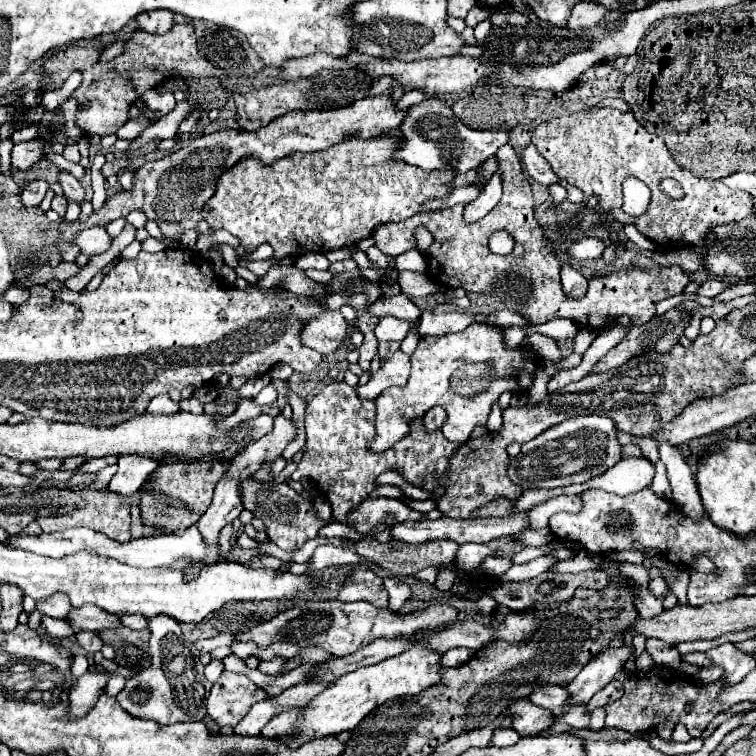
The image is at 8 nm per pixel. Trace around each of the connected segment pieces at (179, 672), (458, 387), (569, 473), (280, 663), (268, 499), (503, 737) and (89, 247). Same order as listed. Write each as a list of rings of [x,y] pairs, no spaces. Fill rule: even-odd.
[[[168,615],[150,617],[150,667],[126,681],[126,687],[118,693],[116,701],[124,711],[138,719],[150,719],[166,727],[178,721],[204,721],[206,695],[212,687],[204,677],[204,665],[196,643],[188,641],[180,629],[180,623],[168,619]],[[166,715],[168,717],[154,717]]]
[[[472,323],[464,331],[444,337],[420,337],[416,351],[410,355],[410,363],[412,371],[406,387],[384,389],[376,399],[376,439],[372,441],[374,451],[384,451],[408,435],[406,423],[396,423],[396,415],[404,419],[422,417],[426,409],[436,405],[446,411],[446,421],[442,425],[444,437],[464,443],[476,425],[486,425],[494,401],[504,391],[524,393],[532,387],[536,377],[536,357],[532,351],[524,347],[508,349],[502,331],[486,323]]]
[[[578,415],[558,427],[550,427],[528,443],[510,459],[508,477],[522,489],[554,489],[574,483],[586,483],[620,461],[620,443],[616,441],[616,425],[602,415]]]
[[[276,657],[276,659],[272,659],[272,661],[260,661],[260,663],[258,663],[258,669],[260,669],[262,673],[272,675],[272,677],[282,677],[286,663],[288,663],[288,659]]]
[[[248,479],[248,483],[244,483],[242,499],[244,499],[244,507],[252,511],[254,517],[264,521],[268,537],[282,549],[300,549],[308,539],[314,539],[318,535],[318,529],[322,525],[326,525],[316,517],[312,501],[304,499],[286,483],[274,485],[274,483],[258,483],[254,479]]]
[[[498,729],[496,735],[492,737],[492,745],[514,745],[520,739],[520,735],[514,729]]]
[[[88,227],[88,229],[84,229],[84,231],[80,231],[76,235],[76,239],[72,241],[72,245],[76,245],[82,255],[92,257],[92,255],[108,251],[110,241],[112,239],[108,237],[108,233],[106,233],[104,227]]]

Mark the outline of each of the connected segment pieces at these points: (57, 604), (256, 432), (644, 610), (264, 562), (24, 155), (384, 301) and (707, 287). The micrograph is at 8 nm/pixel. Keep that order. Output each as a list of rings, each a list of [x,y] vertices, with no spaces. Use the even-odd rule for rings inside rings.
[[[56,593],[48,599],[40,599],[38,601],[38,609],[48,615],[48,617],[58,617],[58,619],[64,619],[70,611],[72,611],[72,605],[70,605],[70,599],[68,595],[62,595],[62,593]]]
[[[260,415],[260,417],[252,419],[252,421],[248,421],[248,427],[252,427],[252,435],[248,435],[248,439],[244,439],[244,443],[266,435],[266,433],[272,429],[272,421],[274,421],[274,419],[268,417],[268,415]]]
[[[638,587],[638,591],[636,591],[636,609],[638,609],[640,617],[644,617],[644,619],[646,617],[654,619],[664,613],[662,599],[656,599],[646,587]]]
[[[264,556],[264,557],[259,557],[258,559],[254,559],[252,563],[248,563],[246,564],[246,566],[252,567],[253,569],[259,569],[259,568],[278,569],[280,567],[284,567],[284,569],[286,569],[287,562],[282,561],[275,557]]]
[[[36,137],[26,143],[18,143],[12,149],[12,169],[24,171],[30,169],[34,163],[38,163],[44,157],[44,139]]]
[[[404,293],[392,298],[383,297],[372,304],[368,310],[378,319],[386,317],[386,315],[394,315],[396,319],[410,321],[410,323],[414,323],[416,317],[420,315],[420,309]]]
[[[708,279],[700,285],[698,289],[698,295],[704,295],[704,297],[716,297],[718,293],[722,293],[726,287],[730,287],[728,283],[720,281],[720,279]]]

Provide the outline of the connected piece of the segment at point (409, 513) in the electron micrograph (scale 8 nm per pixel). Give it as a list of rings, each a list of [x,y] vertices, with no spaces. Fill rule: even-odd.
[[[378,497],[378,499],[364,499],[360,503],[360,507],[356,507],[356,511],[352,511],[350,523],[354,525],[356,531],[368,533],[378,523],[386,525],[388,517],[394,519],[394,525],[398,525],[400,521],[408,521],[408,519],[412,519],[412,521],[426,519],[424,513],[410,509],[406,503],[402,503],[398,499]]]

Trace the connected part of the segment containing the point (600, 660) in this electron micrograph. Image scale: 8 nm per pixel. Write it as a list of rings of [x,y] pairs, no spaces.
[[[626,643],[620,647],[608,645],[604,651],[594,655],[568,685],[572,699],[576,699],[576,703],[588,703],[594,693],[598,693],[608,681],[612,681],[618,671],[624,669],[630,655],[632,647]]]

